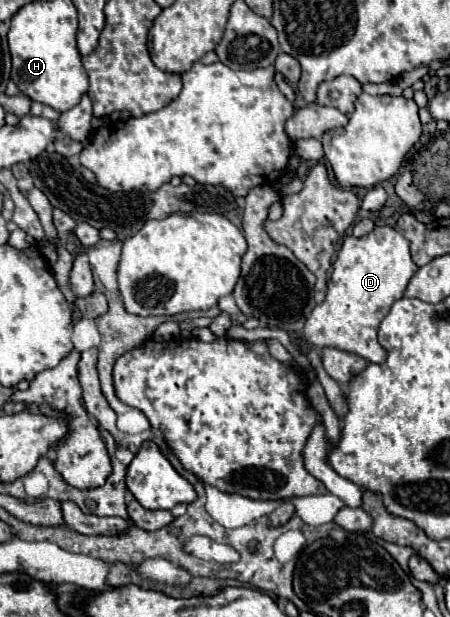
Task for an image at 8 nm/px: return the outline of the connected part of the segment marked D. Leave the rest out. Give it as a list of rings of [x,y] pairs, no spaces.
[[[376,227],[368,237],[346,237],[328,281],[326,299],[312,309],[304,325],[304,337],[314,347],[332,345],[364,357],[370,363],[384,363],[386,349],[378,343],[378,327],[392,303],[404,297],[410,277],[416,273],[410,257],[410,243],[394,227]]]

